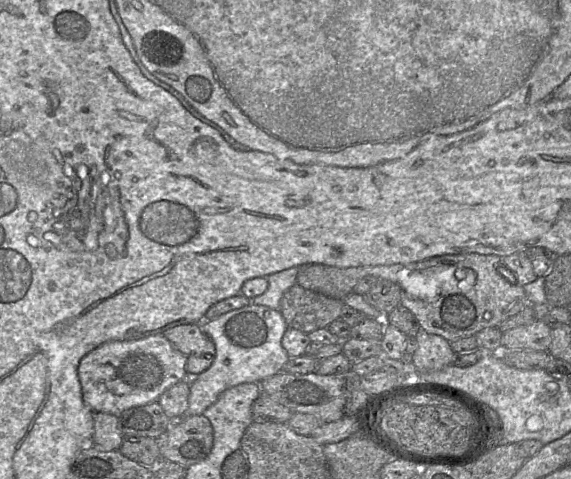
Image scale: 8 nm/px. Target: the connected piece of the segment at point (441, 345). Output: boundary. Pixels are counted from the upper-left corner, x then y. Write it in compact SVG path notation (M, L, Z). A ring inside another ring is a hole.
M422 328L416 337L417 349L412 364L418 373L441 370L452 364L454 351L451 342L435 334L429 334Z

